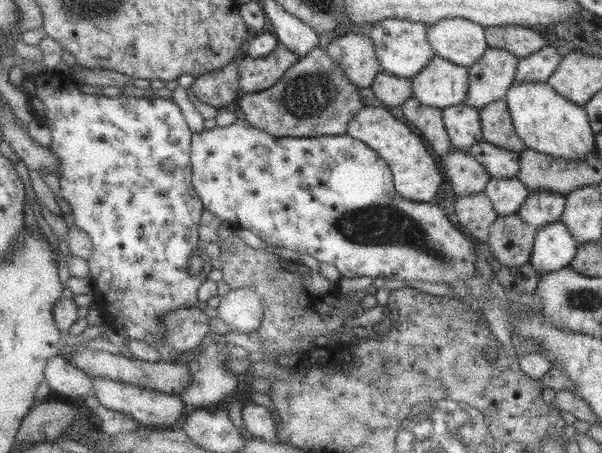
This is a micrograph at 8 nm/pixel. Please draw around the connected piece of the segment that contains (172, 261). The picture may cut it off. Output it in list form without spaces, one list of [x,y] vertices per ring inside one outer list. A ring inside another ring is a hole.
[[[43,71],[40,74],[25,73],[25,81],[19,89],[28,97],[29,103],[32,104],[36,121],[50,130],[52,141],[49,148],[58,157],[58,161],[60,161],[60,166],[58,166],[58,169],[60,169],[60,196],[72,206],[76,227],[82,229],[82,231],[86,231],[92,241],[92,245],[94,245],[94,250],[92,250],[90,259],[88,259],[88,267],[90,267],[89,276],[93,281],[96,308],[99,310],[107,328],[124,328],[128,339],[145,341],[150,347],[154,347],[160,360],[164,360],[165,362],[180,362],[178,358],[182,353],[176,351],[166,341],[162,341],[166,333],[163,332],[161,318],[170,310],[176,310],[181,307],[194,308],[196,303],[198,303],[198,288],[200,288],[202,282],[208,280],[209,274],[214,269],[214,261],[206,253],[200,235],[198,235],[198,226],[200,226],[202,212],[205,209],[191,181],[191,145],[195,135],[186,124],[180,107],[172,98],[151,98],[150,96],[135,98],[125,96],[124,94],[118,97],[105,97],[103,94],[86,95],[86,93],[79,91],[79,86],[72,78],[66,77],[63,74],[55,71]],[[194,256],[200,257],[204,261],[204,268],[200,270],[200,274],[188,274],[188,261]]]

